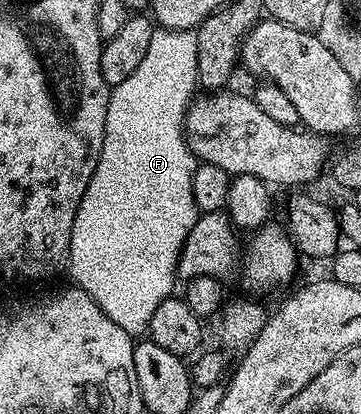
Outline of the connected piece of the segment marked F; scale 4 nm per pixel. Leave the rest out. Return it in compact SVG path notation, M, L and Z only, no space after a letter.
M153 28L150 47L146 50L142 63L138 63L136 70L128 78L122 79L122 83L115 85L108 94L106 131L102 139L102 151L98 163L94 167L94 175L90 179L90 183L78 203L78 211L74 215L74 227L70 231L67 272L72 272L72 277L76 280L73 281L75 288L86 291L86 295L90 295L90 299L94 299L94 303L98 303L98 307L102 307L102 311L106 315L110 315L110 319L114 319L114 323L118 323L118 327L122 327L122 331L126 331L130 335L143 334L148 328L154 311L158 311L158 303L173 296L175 289L172 288L178 285L176 264L180 258L182 247L186 243L186 235L190 235L190 227L194 227L198 216L198 210L194 203L194 191L192 190L198 158L192 154L192 146L188 143L183 126L184 116L188 114L188 107L194 100L194 94L197 92L195 89L198 89L197 71L198 39L193 30Z

